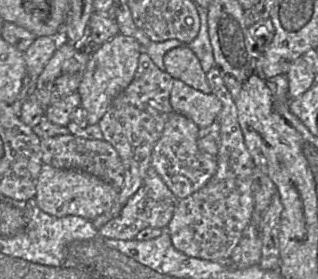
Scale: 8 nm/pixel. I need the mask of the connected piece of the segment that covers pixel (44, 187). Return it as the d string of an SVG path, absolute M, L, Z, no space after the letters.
M43 164L36 186L35 201L42 211L52 216L76 215L92 221L113 205L119 191L92 174Z

